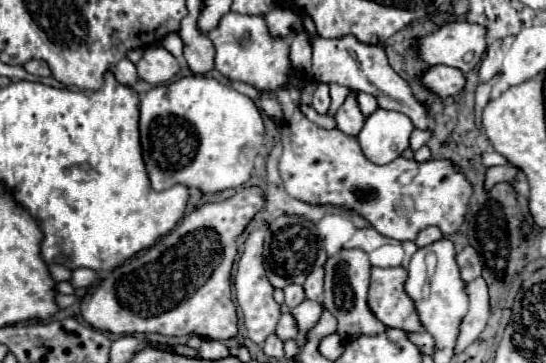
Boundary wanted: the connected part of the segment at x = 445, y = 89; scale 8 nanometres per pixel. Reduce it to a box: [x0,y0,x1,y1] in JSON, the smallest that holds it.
[425,66,467,98]

